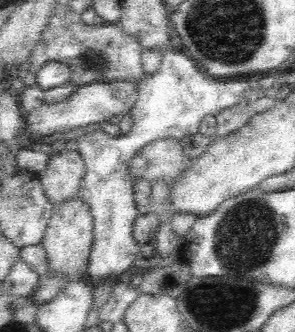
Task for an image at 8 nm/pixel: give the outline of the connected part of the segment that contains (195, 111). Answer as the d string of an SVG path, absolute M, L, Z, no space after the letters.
M169 48L163 52L160 68L155 73L145 73L136 83L137 101L131 107L133 125L125 134L110 136L106 132L99 130L89 131L85 135L78 135L75 139L76 150L85 162L85 175L80 184L80 200L84 201L90 209L93 216L93 247L89 264L87 266L87 275L91 276L92 285L97 286L107 280L114 280L125 273L127 269L134 266L137 258L143 255L143 246L135 241L133 227L135 220L142 215L137 208L134 198L134 179L131 176L131 163L133 157L145 147L158 139L173 137L183 139L186 135L193 135L201 127L201 121L207 115L216 117L221 111L232 109L233 105L239 103L250 103L262 96L263 89L257 81L245 81L245 79L217 79L209 77L194 59L169 51Z

